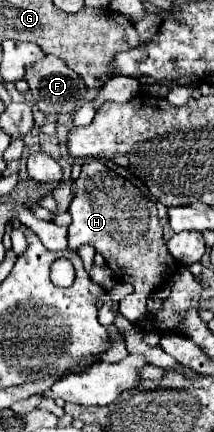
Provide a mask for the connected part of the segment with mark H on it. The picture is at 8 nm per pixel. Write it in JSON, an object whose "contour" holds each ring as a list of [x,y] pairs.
{"contour":[[[95,160],[85,162],[81,176],[73,182],[69,214],[73,218],[69,226],[69,248],[77,250],[81,244],[95,246],[95,250],[105,256],[105,264],[115,274],[117,282],[129,282],[135,288],[131,298],[119,302],[119,312],[131,322],[143,320],[147,316],[145,304],[149,294],[161,288],[177,270],[177,262],[173,262],[163,240],[155,202],[151,202],[129,180]]]}

